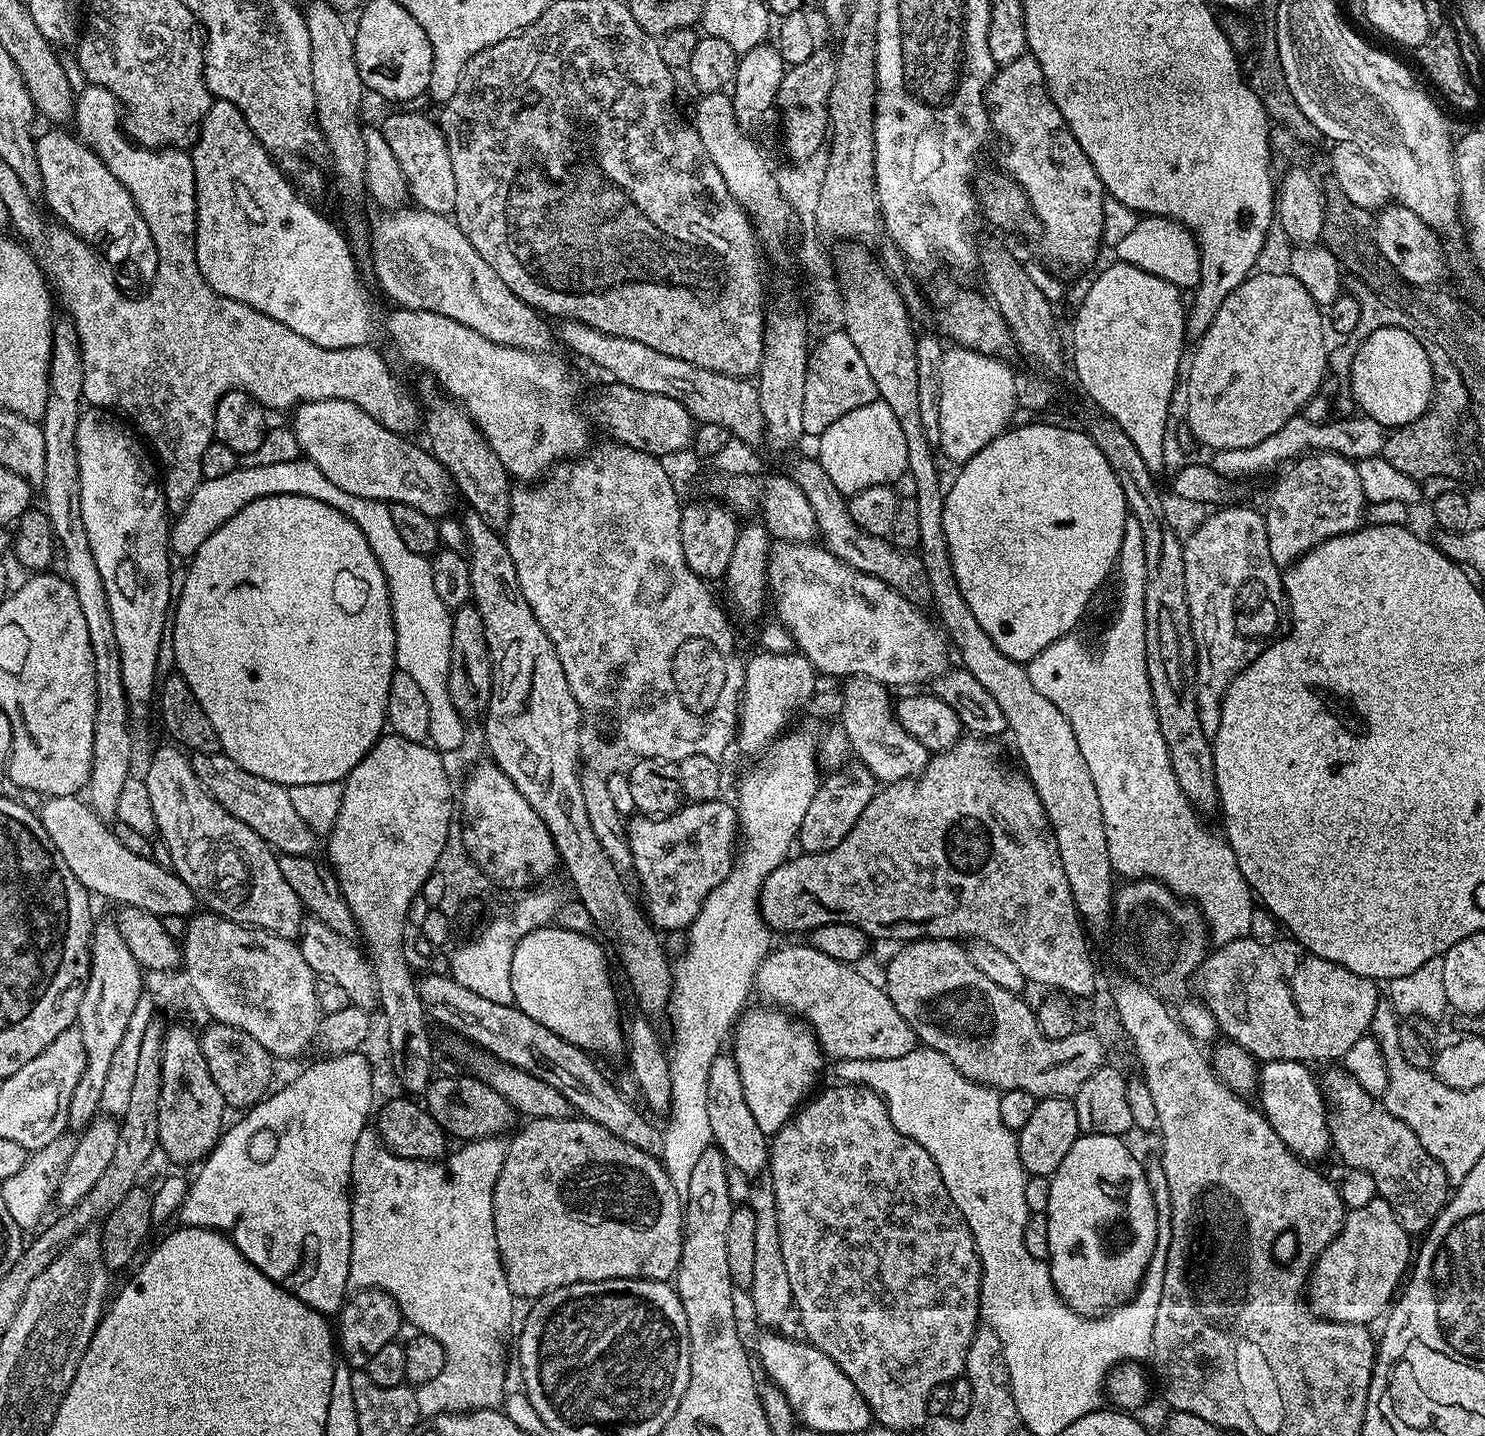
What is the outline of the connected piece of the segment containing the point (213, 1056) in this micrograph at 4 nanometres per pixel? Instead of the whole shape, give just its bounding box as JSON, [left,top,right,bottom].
[198,1022,274,1109]

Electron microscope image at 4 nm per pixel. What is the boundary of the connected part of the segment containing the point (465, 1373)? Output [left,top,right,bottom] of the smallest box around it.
[348,1126,514,1418]

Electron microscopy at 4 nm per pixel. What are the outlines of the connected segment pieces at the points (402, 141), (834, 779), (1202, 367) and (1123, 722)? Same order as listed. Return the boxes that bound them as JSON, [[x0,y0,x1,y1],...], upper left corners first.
[[379,112,454,217],[798,762,878,854],[1186,271,1330,450],[1027,515,1254,945]]

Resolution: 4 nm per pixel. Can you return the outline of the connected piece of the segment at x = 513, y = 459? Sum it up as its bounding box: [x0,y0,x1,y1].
[388,310,590,481]

